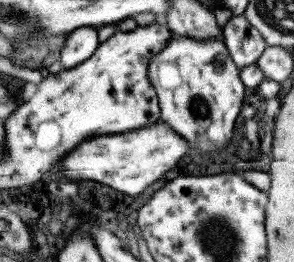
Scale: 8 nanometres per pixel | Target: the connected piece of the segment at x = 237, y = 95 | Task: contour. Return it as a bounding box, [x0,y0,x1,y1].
[147,35,245,152]

